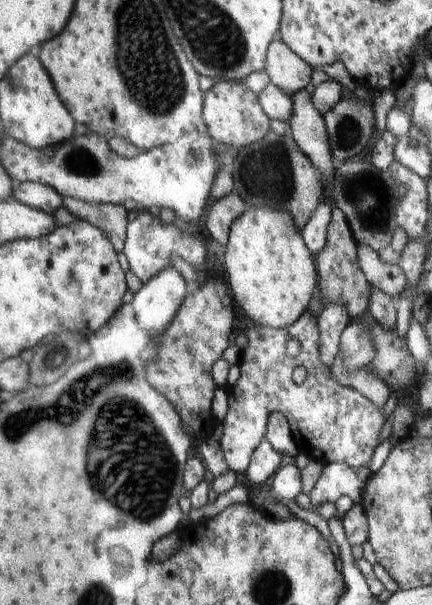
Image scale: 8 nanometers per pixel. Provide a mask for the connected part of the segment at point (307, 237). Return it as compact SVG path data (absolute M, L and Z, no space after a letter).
M323 202L319 203L313 216L303 227L303 234L301 234L303 242L307 245L309 252L312 252L314 258L325 248L327 229L333 208Z

